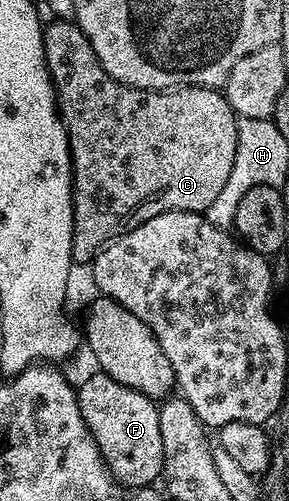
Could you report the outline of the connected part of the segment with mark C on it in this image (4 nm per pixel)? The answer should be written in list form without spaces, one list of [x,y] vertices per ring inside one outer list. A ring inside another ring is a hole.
[[[52,19],[49,22],[44,25],[44,54],[46,55],[52,86],[56,89],[56,106],[63,116],[64,126],[68,132],[68,146],[72,152],[73,262],[91,262],[92,258],[108,242],[115,241],[116,238],[134,231],[134,227],[146,223],[146,219],[154,219],[154,215],[162,215],[166,211],[190,211],[191,213],[207,214],[210,203],[214,203],[214,199],[218,199],[222,187],[226,187],[226,179],[230,179],[238,141],[238,131],[236,130],[238,118],[236,112],[230,107],[230,103],[225,99],[223,92],[220,89],[207,89],[197,85],[181,85],[174,89],[135,89],[129,85],[123,85],[121,81],[114,79],[100,66],[94,51],[90,47],[90,39],[78,28],[75,20]]]

